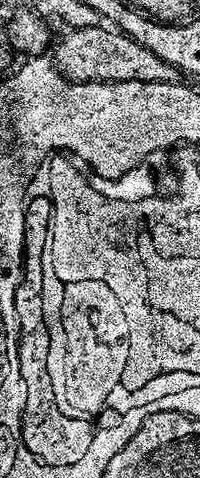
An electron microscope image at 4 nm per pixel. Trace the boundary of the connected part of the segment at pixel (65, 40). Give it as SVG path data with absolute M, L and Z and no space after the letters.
M105 24L96 27L84 27L83 29L70 29L62 38L57 38L54 52L54 61L59 73L68 81L139 81L140 83L176 83L183 84L184 75L176 67L164 63L148 47L136 43L126 33Z

